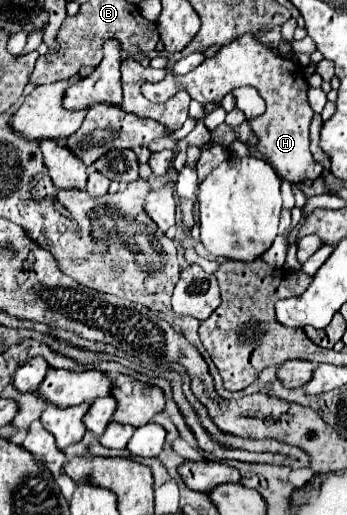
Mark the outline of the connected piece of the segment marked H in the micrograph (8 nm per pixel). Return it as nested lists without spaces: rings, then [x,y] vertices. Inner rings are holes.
[[[253,34],[241,36],[233,40],[233,44],[223,46],[219,56],[205,60],[187,76],[171,76],[167,74],[159,82],[147,82],[141,86],[141,94],[151,102],[167,102],[179,90],[187,90],[189,96],[201,104],[219,102],[227,92],[253,86],[259,96],[265,100],[265,112],[253,120],[249,120],[253,132],[259,136],[259,148],[255,148],[261,156],[265,156],[277,174],[287,182],[303,182],[317,180],[323,172],[323,166],[313,160],[309,152],[309,124],[313,118],[313,110],[307,102],[307,78],[303,68],[291,60],[275,54],[271,48],[263,46],[261,40]]]

